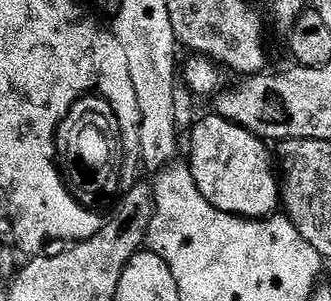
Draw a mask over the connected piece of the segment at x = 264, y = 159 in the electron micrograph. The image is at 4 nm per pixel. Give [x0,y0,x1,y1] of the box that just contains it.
[190,112,281,218]

